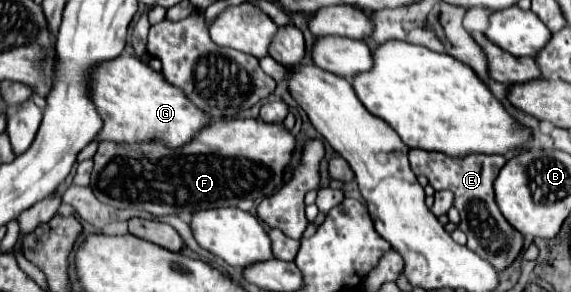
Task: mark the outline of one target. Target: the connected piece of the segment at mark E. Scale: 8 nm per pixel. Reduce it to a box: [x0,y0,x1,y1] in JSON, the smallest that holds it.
[409,149,523,271]

